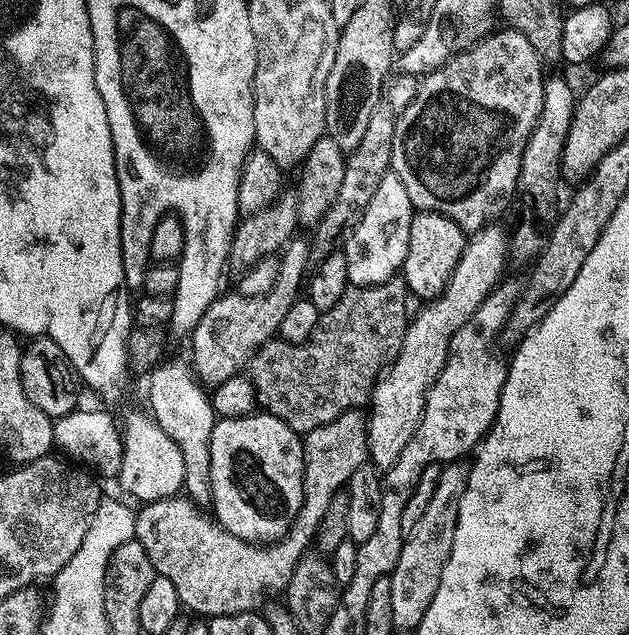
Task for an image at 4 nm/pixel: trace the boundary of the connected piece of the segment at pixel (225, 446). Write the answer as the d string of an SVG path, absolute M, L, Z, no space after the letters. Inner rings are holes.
M253 411L247 417L217 420L210 435L210 479L211 508L216 520L230 535L253 543L275 541L283 537L298 515L298 507L302 507L304 443L301 434L282 423L282 419L263 411Z

